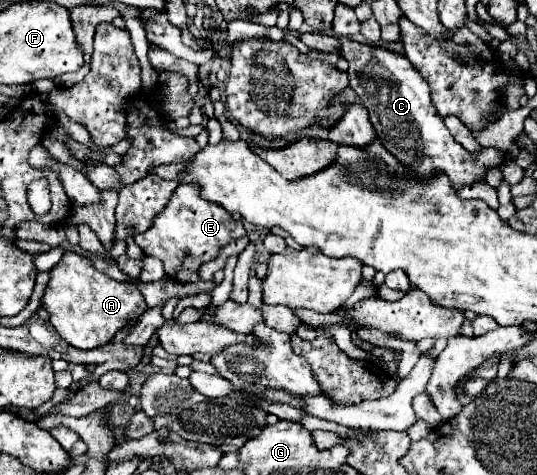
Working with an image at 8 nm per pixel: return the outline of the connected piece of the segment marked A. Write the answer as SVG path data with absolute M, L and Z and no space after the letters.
M68 251L50 273L50 283L42 297L44 309L50 313L50 323L56 333L76 349L88 351L110 343L120 329L130 325L148 309L136 285L120 283L98 273L88 259L74 251Z

